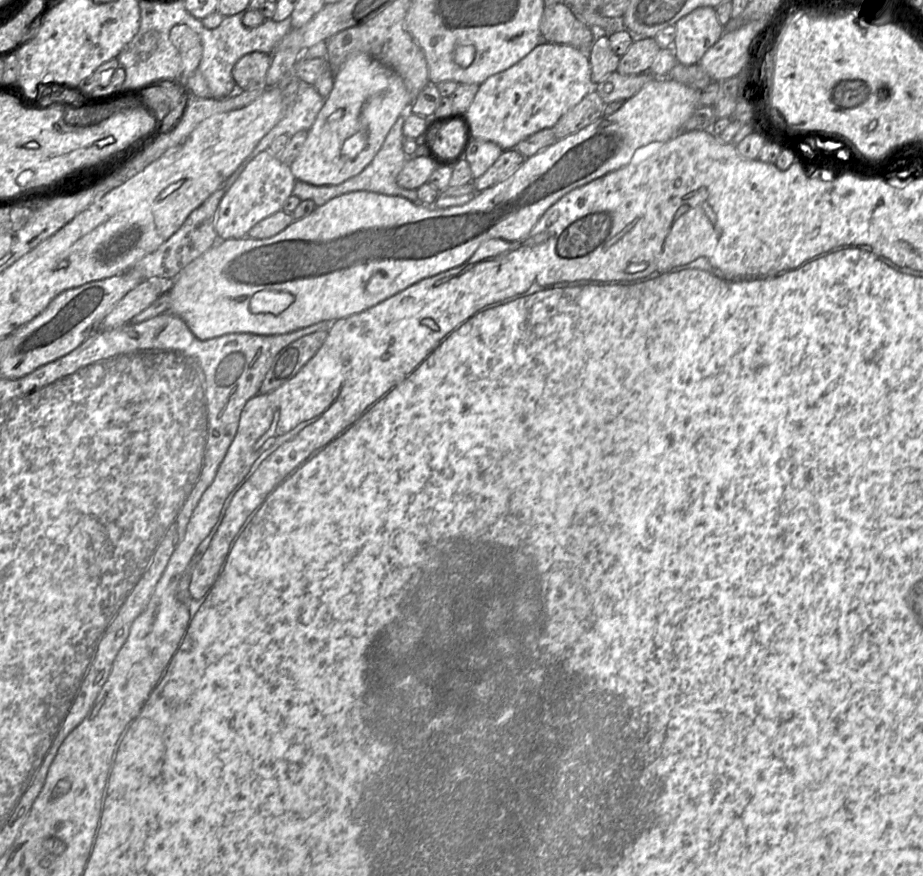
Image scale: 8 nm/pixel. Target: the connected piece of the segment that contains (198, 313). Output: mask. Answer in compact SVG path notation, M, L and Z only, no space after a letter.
M668 77L653 78L642 89L626 100L622 106L611 115L604 115L578 132L557 140L549 147L535 155L527 157L520 168L506 180L481 192L466 204L438 209L433 205L421 205L411 202L401 196L388 196L369 191L355 191L329 200L317 207L308 216L294 220L286 229L267 239L253 239L249 236L239 239L227 239L218 247L211 247L201 256L189 263L171 283L166 283L170 296L171 312L180 317L188 326L193 335L200 340L207 340L231 333L252 333L258 335L277 335L288 333L322 320L340 320L348 316L367 310L393 295L405 290L409 286L439 273L464 264L485 241L500 238L515 241L529 234L543 214L561 197L571 190L583 186L603 175L627 166L635 151L651 142L666 142L682 131L684 123L699 107L700 92L692 87L674 81Z

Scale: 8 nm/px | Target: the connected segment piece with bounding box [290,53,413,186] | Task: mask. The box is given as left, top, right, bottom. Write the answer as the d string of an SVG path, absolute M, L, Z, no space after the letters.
M368 54L350 55L334 74L332 91L308 131L300 153L290 165L296 181L315 186L339 185L361 173L379 152L396 120L405 115L412 103L412 97L396 71Z

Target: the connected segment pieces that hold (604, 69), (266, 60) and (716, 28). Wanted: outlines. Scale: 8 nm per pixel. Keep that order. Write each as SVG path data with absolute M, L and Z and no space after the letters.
M596 34L595 40L588 50L594 84L598 84L608 75L617 71L620 61L620 57L612 50L608 37L605 34Z
M252 52L243 56L232 70L237 90L246 91L262 87L270 64L271 55L262 52Z
M703 6L694 9L675 24L676 34L672 48L679 64L693 65L723 35L724 26L719 22L716 9Z

